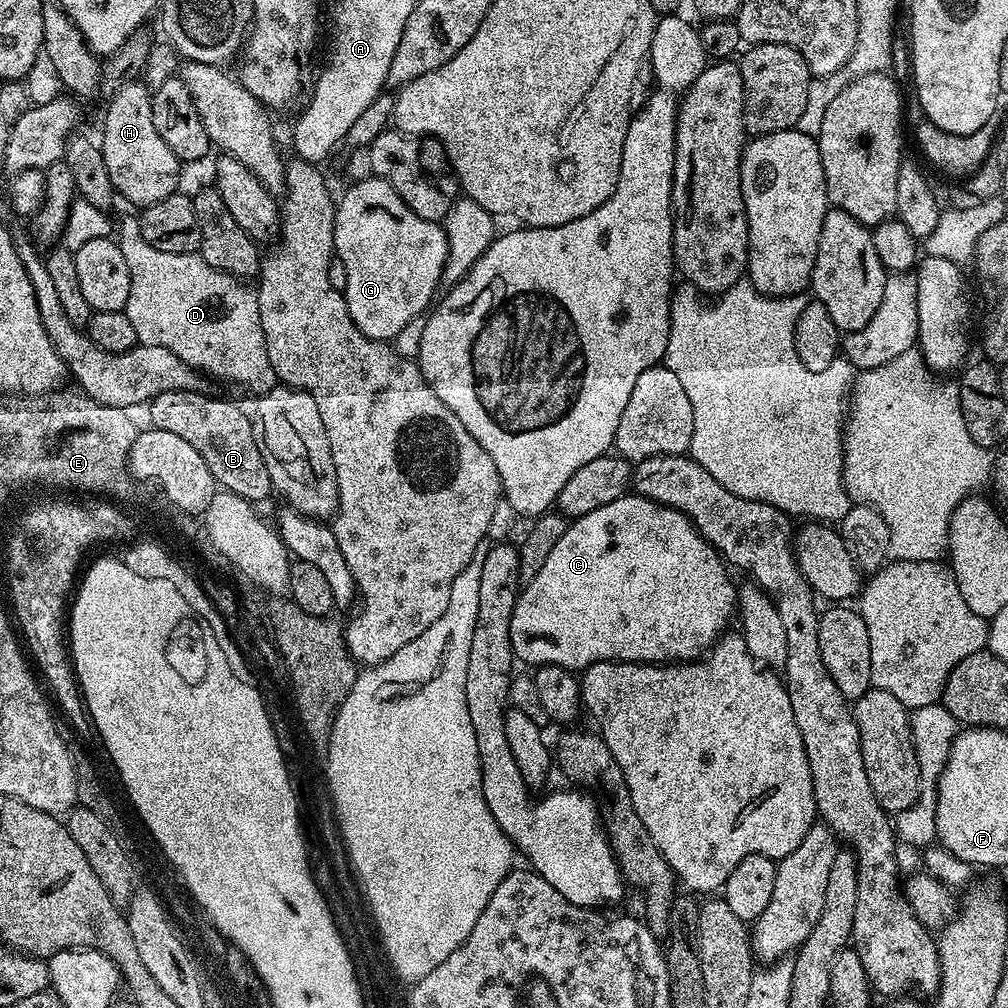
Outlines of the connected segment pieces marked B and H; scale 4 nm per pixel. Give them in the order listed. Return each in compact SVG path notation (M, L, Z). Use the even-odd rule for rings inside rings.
M166 390L155 396L146 411L152 421L151 427L170 430L185 442L190 442L198 454L210 466L210 474L225 492L238 494L244 500L259 502L274 489L266 462L256 441L256 429L251 415L248 416L232 400L219 400L208 392L187 392L186 390Z
M124 84L112 96L104 112L104 140L102 139L106 174L116 187L116 195L122 201L129 200L136 210L154 206L162 198L170 198L181 187L181 160L174 150L162 142L162 134L154 126L152 117L152 92L147 84Z

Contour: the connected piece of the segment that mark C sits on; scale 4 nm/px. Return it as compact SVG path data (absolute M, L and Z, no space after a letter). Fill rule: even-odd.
M626 494L622 498L618 498L614 502L609 502L606 506L598 506L598 510L590 510L590 514L582 514L575 517L569 523L566 534L562 534L562 538L558 538L558 542L554 545L554 550L550 550L550 558L546 558L546 562L542 562L542 570L538 570L538 574L534 574L532 580L527 581L520 589L520 595L516 598L516 605L514 606L514 614L510 618L510 642L512 643L512 655L517 661L525 660L526 663L532 664L531 666L539 666L541 664L553 664L554 666L562 666L569 670L583 670L592 664L597 664L603 660L619 660L626 664L670 664L673 662L691 662L697 658L703 657L705 653L711 649L712 645L720 639L724 628L728 624L728 619L733 619L734 613L738 608L738 588L732 580L728 577L729 569L726 567L725 561L722 559L719 552L707 544L702 538L700 531L694 527L691 520L688 520L678 510L674 510L665 504L659 504L653 500L648 500L645 496L638 496L635 494Z

